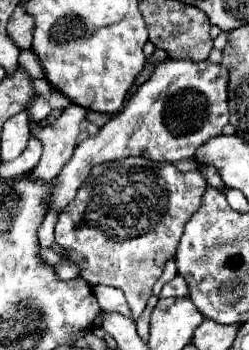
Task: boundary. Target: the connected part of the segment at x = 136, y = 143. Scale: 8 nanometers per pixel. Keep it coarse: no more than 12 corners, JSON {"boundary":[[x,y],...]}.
{"boundary":[[167,58],[63,166],[61,212],[95,164],[195,158],[229,124],[229,74]]}

